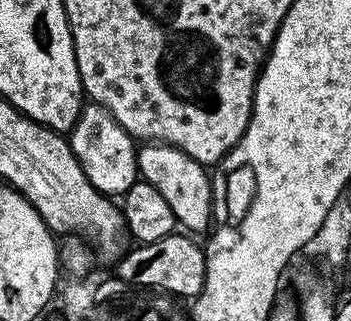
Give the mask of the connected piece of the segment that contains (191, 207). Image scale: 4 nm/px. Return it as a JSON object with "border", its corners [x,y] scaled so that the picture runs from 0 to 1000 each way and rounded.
{"border":[[[467,449],[405,452],[390,470],[390,539],[410,567],[430,573],[430,586],[447,589],[462,604],[464,623],[476,623],[476,636],[487,645],[487,660],[499,660],[499,685],[519,720],[536,723],[550,735],[573,735],[604,707],[607,570],[601,542],[573,508],[544,498],[544,486],[533,486],[533,474]]]}

